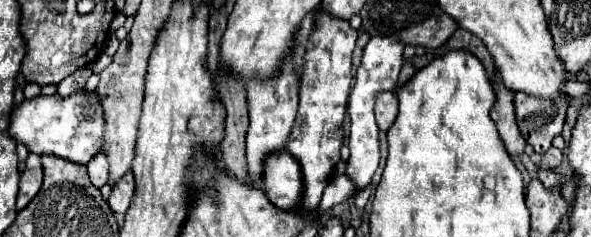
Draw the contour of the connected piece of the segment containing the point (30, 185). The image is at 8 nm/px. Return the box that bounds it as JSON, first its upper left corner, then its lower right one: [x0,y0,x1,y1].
[16,155,42,209]

